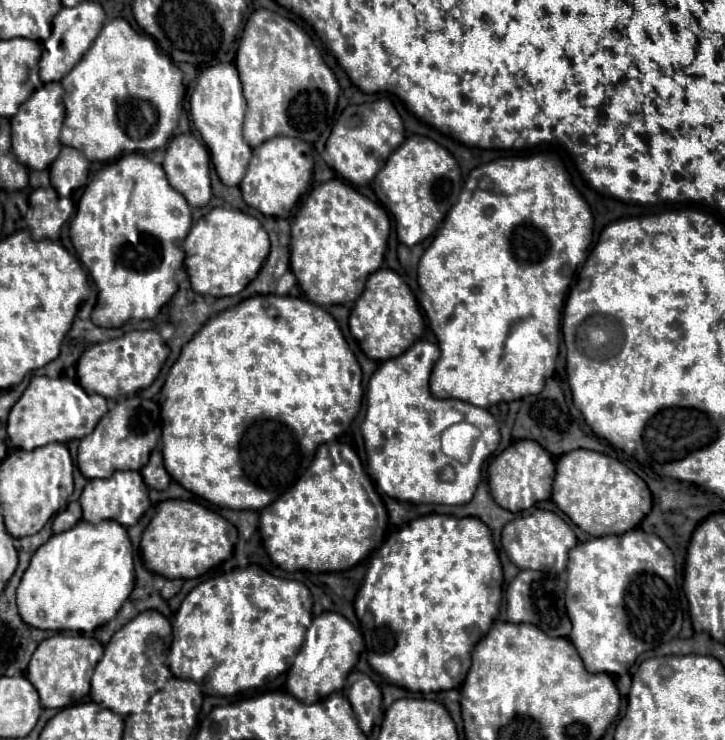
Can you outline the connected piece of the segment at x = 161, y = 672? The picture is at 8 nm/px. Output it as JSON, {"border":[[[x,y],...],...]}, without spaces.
{"border":[[[142,611],[120,631],[114,633],[104,649],[104,657],[94,669],[90,697],[100,707],[106,707],[118,715],[130,715],[142,711],[150,695],[158,691],[168,677],[172,677],[166,667],[166,653],[172,643],[172,627],[168,619],[158,611]]]}

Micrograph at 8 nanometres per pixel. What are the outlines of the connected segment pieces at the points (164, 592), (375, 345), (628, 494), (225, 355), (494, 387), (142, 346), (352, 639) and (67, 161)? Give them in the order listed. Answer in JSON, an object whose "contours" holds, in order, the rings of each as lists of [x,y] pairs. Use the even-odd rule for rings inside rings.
{"contours":[[[[167,580],[164,587],[161,590],[161,596],[165,600],[169,600],[171,597],[173,597],[180,591],[183,583],[183,580]]],[[[378,269],[368,277],[364,293],[354,303],[350,315],[350,333],[360,343],[362,351],[376,361],[386,361],[404,353],[412,343],[422,337],[424,319],[418,301],[404,279],[392,269]]],[[[588,449],[570,451],[558,459],[552,501],[572,519],[574,525],[592,537],[626,533],[638,527],[652,507],[650,489],[632,469],[618,459]]],[[[254,295],[254,297],[244,299],[236,307],[226,309],[226,311],[218,313],[216,317],[208,319],[206,325],[192,337],[192,341],[188,341],[182,347],[182,353],[180,353],[178,361],[172,365],[168,379],[162,387],[162,395],[164,395],[162,453],[164,453],[164,467],[168,469],[170,477],[174,481],[178,481],[184,489],[192,491],[194,495],[198,495],[218,507],[260,511],[266,505],[270,505],[272,501],[276,501],[280,495],[284,495],[300,479],[300,475],[308,469],[318,445],[334,441],[340,433],[344,433],[350,427],[350,423],[356,417],[360,403],[362,403],[362,371],[360,371],[360,365],[358,365],[354,353],[348,347],[338,323],[326,309],[322,309],[306,299],[298,299],[298,297]]],[[[530,155],[530,157],[508,157],[497,159],[470,171],[464,189],[458,201],[448,211],[442,227],[432,241],[432,245],[424,251],[418,265],[418,285],[422,291],[420,305],[430,321],[430,329],[434,331],[440,347],[440,359],[436,361],[430,377],[430,393],[436,399],[460,399],[468,401],[476,407],[492,407],[498,403],[510,403],[522,399],[526,395],[536,395],[542,391],[544,381],[554,373],[558,343],[560,343],[560,317],[568,289],[574,283],[574,275],[578,265],[584,261],[588,247],[592,243],[592,213],[584,197],[572,183],[570,173],[564,163],[554,155]]],[[[132,331],[106,343],[88,347],[78,361],[78,381],[88,393],[100,393],[102,397],[124,397],[140,389],[150,387],[166,363],[170,349],[158,331]]],[[[322,613],[320,617],[312,619],[304,645],[300,647],[300,653],[294,657],[294,663],[288,671],[286,679],[288,693],[294,695],[298,701],[316,703],[328,697],[330,693],[340,691],[344,687],[348,673],[354,669],[364,646],[360,632],[356,631],[354,625],[340,613]]],[[[62,147],[50,167],[50,181],[60,197],[70,197],[76,189],[84,187],[88,181],[88,159],[84,153],[72,147]]]]}

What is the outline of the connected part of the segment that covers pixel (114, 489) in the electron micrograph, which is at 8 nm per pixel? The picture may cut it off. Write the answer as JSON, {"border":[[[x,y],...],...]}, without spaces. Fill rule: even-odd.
{"border":[[[116,471],[108,479],[90,479],[80,495],[80,505],[82,505],[84,521],[88,523],[100,523],[104,519],[112,519],[124,527],[130,527],[136,525],[142,513],[150,507],[148,487],[144,485],[140,471]]]}

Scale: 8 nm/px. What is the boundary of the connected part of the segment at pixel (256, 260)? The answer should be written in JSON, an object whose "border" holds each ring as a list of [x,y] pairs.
{"border":[[[216,207],[190,229],[184,241],[184,251],[186,251],[184,265],[192,289],[200,295],[224,297],[240,293],[258,275],[264,259],[268,257],[270,241],[268,233],[254,217],[238,209]]]}

